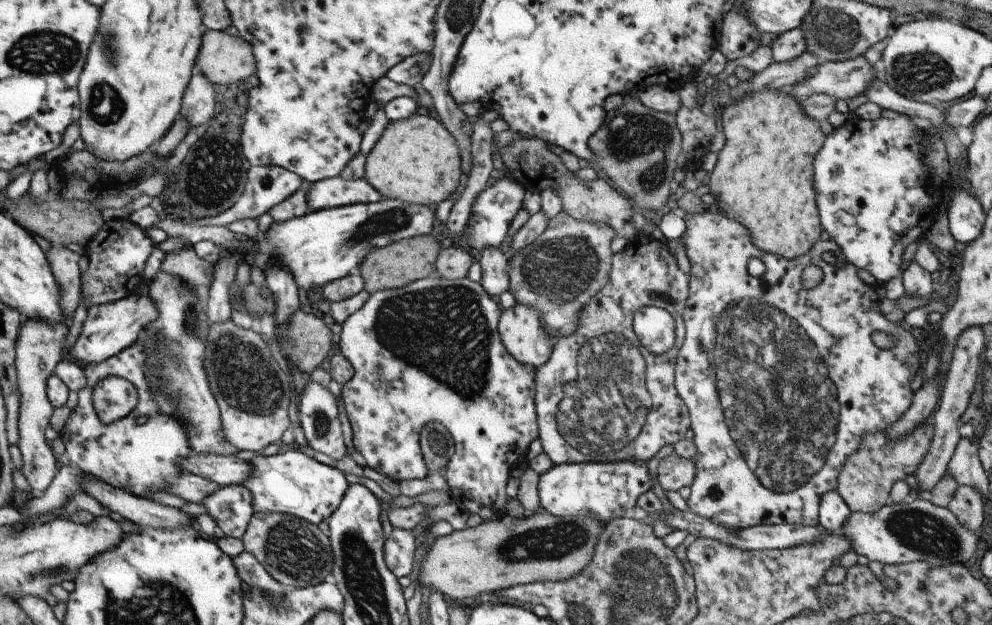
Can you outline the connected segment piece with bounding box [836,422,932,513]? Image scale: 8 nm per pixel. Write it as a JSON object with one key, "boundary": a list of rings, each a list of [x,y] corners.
{"boundary":[[[921,423],[898,439],[888,439],[883,431],[862,434],[858,447],[847,455],[840,466],[836,491],[850,512],[872,513],[879,510],[890,494],[894,482],[904,481],[905,476],[914,474],[926,456],[932,439],[932,424]]]}

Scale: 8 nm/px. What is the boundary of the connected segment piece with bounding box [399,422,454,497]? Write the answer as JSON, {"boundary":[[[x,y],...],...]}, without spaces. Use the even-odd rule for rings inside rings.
{"boundary":[[[428,422],[421,427],[418,445],[426,466],[427,475],[422,479],[403,480],[399,495],[415,496],[428,490],[439,490],[447,486],[447,476],[439,475],[439,468],[452,466],[454,440],[449,429],[438,422]]]}

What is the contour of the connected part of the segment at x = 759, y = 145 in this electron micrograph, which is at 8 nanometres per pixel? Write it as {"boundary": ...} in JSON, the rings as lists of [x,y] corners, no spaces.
{"boundary":[[[767,87],[751,91],[733,104],[723,106],[723,147],[716,153],[717,160],[706,182],[709,193],[717,201],[712,209],[725,212],[729,218],[741,222],[757,248],[778,257],[792,259],[806,253],[821,236],[816,202],[813,202],[811,160],[823,144],[825,135],[815,119],[807,118],[794,96],[782,90]]]}

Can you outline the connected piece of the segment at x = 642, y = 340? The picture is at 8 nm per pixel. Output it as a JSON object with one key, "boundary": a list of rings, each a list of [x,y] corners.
{"boundary":[[[643,305],[635,310],[632,330],[639,345],[652,355],[662,355],[674,343],[674,318],[656,305]]]}

